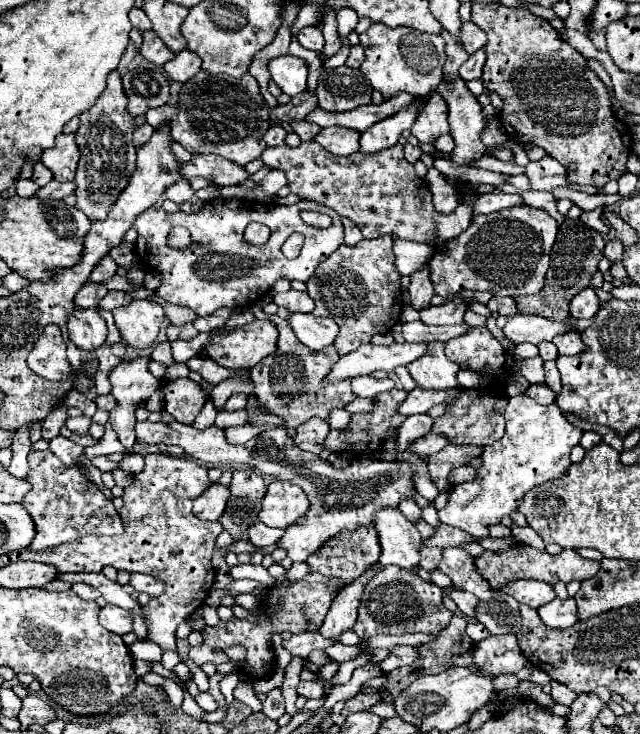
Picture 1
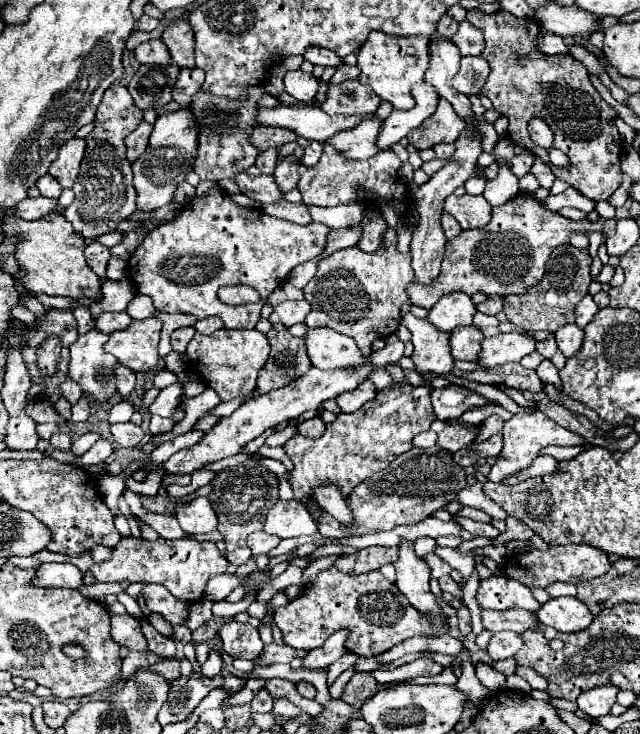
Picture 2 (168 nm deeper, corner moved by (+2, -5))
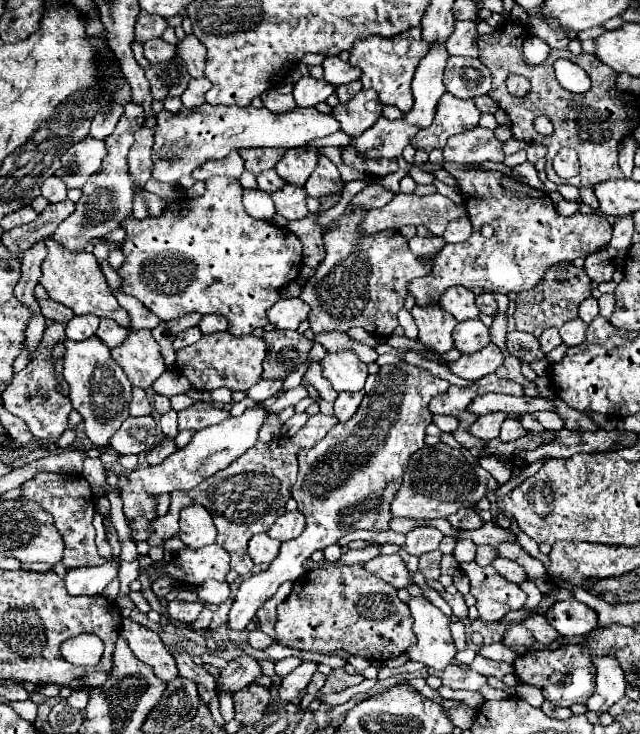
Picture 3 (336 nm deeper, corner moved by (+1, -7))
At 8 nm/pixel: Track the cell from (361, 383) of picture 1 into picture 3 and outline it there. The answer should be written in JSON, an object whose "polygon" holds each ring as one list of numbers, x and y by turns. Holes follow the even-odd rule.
{"polygon":[[357,391,357,393,339,393,339,397,335,401,335,417,341,423,349,421,355,415,361,399,363,399,363,391]]}

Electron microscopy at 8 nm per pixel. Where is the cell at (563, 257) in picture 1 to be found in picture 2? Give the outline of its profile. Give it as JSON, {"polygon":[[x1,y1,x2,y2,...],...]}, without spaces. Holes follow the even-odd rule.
{"polygon":[[560,245,554,249,546,263,546,273,534,293,526,295,508,295,504,299,504,313,510,323,526,329,526,331,550,331,554,333,562,325,574,323,574,307,588,293,590,285,590,263,592,257,588,249,578,249,574,245]]}

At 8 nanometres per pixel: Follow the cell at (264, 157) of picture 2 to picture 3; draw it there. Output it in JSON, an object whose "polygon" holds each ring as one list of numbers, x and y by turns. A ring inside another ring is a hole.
{"polygon":[[269,169,269,171,263,171,259,177,257,177,257,183,259,183,259,191,263,193,275,193,279,191,279,187,283,187,283,179,275,173,275,169]]}

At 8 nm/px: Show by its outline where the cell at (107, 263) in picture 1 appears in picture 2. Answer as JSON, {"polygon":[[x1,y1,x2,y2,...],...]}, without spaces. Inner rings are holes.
{"polygon":[[90,243,86,247,86,261,90,265,90,269,100,277,106,279,106,265,110,259,110,249,100,245,100,243]]}

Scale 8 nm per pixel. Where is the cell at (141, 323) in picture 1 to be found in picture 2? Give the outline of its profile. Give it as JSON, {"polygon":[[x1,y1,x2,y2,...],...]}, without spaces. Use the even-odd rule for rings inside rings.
{"polygon":[[158,317,134,319,126,329,110,333,104,349,132,371,148,371,158,363,160,329]]}

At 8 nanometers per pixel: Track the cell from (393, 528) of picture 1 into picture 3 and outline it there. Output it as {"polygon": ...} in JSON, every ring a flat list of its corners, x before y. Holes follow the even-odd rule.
{"polygon":[[425,597,411,599,409,609,415,619,413,629,417,633,415,647,409,647,407,651,409,659,435,671,443,671,447,665,451,665,457,653,449,631,449,617,445,617]]}

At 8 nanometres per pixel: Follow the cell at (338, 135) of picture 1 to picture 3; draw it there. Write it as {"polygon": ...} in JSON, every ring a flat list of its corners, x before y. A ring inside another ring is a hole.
{"polygon":[[381,117,361,137,353,139,353,147,359,153,367,155,369,159,379,159,379,157,397,159,419,131,421,129,411,127,411,123,403,123,403,119,389,121]]}

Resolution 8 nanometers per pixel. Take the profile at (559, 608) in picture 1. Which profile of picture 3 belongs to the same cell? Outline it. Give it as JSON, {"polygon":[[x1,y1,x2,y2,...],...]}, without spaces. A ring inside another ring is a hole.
{"polygon":[[577,599,557,601,549,613,547,621,559,631,559,635,585,635,591,633,597,625,597,613,587,607,585,603,579,603]]}

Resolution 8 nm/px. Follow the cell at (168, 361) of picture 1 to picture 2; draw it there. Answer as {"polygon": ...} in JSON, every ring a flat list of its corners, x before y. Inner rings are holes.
{"polygon":[[164,367,164,369,160,369,160,371,156,371,156,375,154,375,154,387,158,387,158,389,164,389,164,387,168,387,168,385,176,383,176,381,178,381,176,373,168,371,166,367]]}

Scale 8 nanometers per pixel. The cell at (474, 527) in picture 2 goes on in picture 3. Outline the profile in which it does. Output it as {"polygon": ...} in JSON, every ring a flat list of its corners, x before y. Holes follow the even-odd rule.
{"polygon":[[463,509,463,511,457,511,453,515,447,517,447,521,457,527,457,529,479,529,483,525,483,521,479,519,479,515,473,511,473,509]]}

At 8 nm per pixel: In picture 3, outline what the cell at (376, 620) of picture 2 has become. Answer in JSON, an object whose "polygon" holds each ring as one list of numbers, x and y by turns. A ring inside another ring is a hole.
{"polygon":[[337,561,303,573,291,595,277,605,275,631,279,641,313,653,343,649,367,661,387,661,405,653,415,643,409,607,397,597,397,589,369,573,363,563,341,565]]}

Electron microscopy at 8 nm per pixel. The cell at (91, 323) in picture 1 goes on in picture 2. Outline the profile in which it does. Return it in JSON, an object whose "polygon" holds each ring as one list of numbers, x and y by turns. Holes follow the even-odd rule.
{"polygon":[[92,329,90,333,78,335,76,343,70,345,70,379,76,381,88,397,100,403,116,393,116,359,104,351,106,341,106,333]]}

